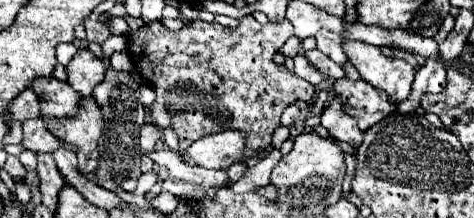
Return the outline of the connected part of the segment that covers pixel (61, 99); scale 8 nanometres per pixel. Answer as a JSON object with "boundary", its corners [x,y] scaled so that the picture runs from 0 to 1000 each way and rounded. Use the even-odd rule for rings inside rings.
{"boundary":[[[112,349],[103,358],[78,358],[65,385],[74,404],[74,422],[86,450],[86,532],[95,550],[103,541],[146,541],[162,523],[167,468],[171,468],[171,431],[162,413],[154,413],[141,376],[129,376]]]}

